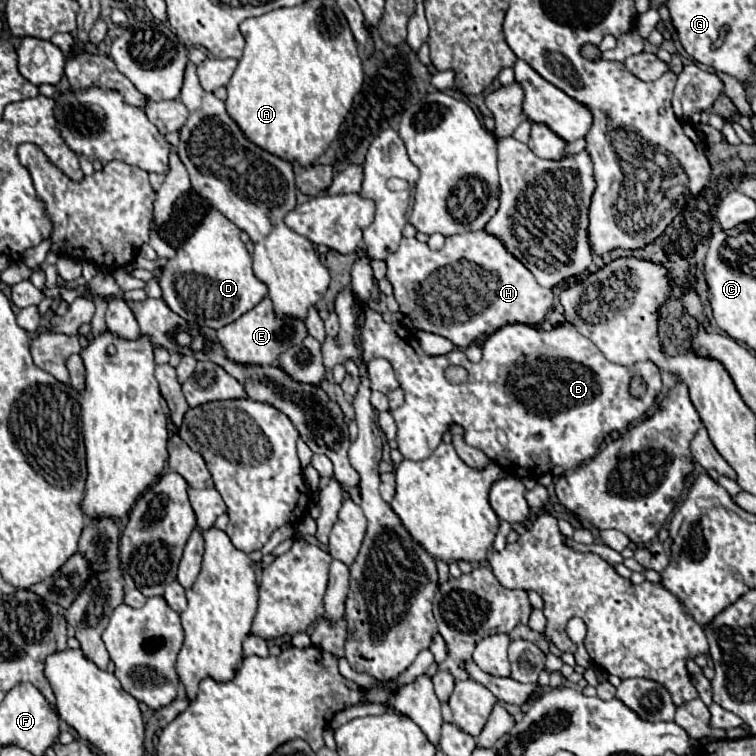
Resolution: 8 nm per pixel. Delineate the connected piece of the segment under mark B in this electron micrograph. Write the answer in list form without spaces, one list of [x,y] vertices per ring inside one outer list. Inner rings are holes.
[[[366,308],[364,316],[364,360],[388,360],[406,396],[404,406],[390,410],[398,428],[398,450],[406,460],[426,460],[440,444],[446,428],[450,424],[460,424],[464,428],[466,444],[480,448],[506,474],[516,476],[518,470],[526,470],[524,474],[528,474],[530,478],[538,478],[542,474],[548,474],[554,466],[562,466],[566,470],[578,468],[584,460],[590,460],[598,452],[598,446],[602,444],[606,434],[622,430],[632,420],[640,418],[654,404],[654,398],[662,388],[658,366],[654,366],[652,362],[636,362],[634,366],[608,362],[602,352],[588,338],[578,334],[578,330],[574,330],[574,326],[570,326],[568,322],[554,326],[550,332],[526,324],[506,324],[486,338],[482,346],[482,360],[478,364],[472,364],[462,350],[452,350],[450,354],[436,358],[428,356],[420,348],[412,348],[408,340],[402,340],[394,332],[394,326],[384,322],[382,316],[374,310]],[[452,364],[464,366],[468,370],[466,382],[452,386],[444,378],[444,370]],[[634,376],[642,378],[646,386],[646,392],[640,398],[634,398],[630,394],[630,382]]]

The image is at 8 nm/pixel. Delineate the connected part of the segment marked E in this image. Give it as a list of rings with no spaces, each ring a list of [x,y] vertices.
[[[264,298],[258,306],[254,306],[250,312],[246,312],[242,318],[216,330],[216,336],[220,340],[220,346],[224,348],[226,358],[236,364],[244,364],[244,366],[250,366],[250,364],[270,366],[282,350],[290,348],[292,344],[302,342],[302,338],[306,338],[306,334],[308,334],[306,324],[302,320],[274,318],[274,308],[270,306],[270,298]]]

